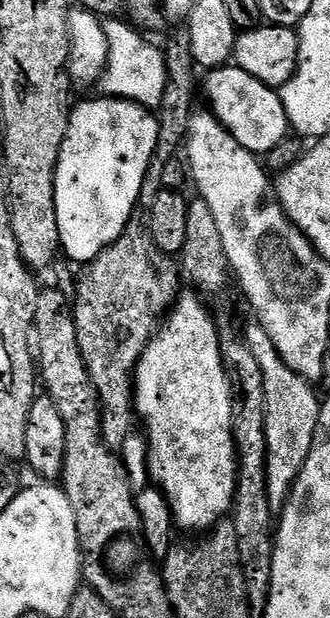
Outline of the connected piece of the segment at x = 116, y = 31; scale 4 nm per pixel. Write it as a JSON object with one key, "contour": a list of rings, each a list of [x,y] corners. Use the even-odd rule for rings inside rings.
{"contour":[[[106,18],[102,20],[104,38],[107,39],[108,58],[106,69],[96,85],[103,97],[112,100],[130,100],[141,108],[157,110],[164,99],[166,82],[165,58],[163,49],[157,44],[149,44],[136,28],[125,19]]]}

